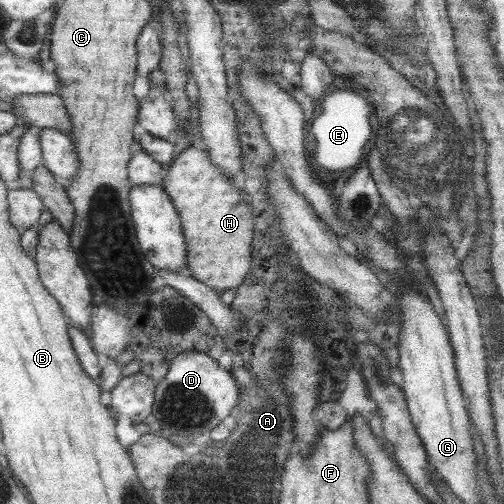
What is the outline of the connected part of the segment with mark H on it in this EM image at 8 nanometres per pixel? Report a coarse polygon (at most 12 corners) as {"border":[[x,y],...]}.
{"border":[[200,144],[163,172],[186,272],[217,294],[250,264],[255,213]]}

